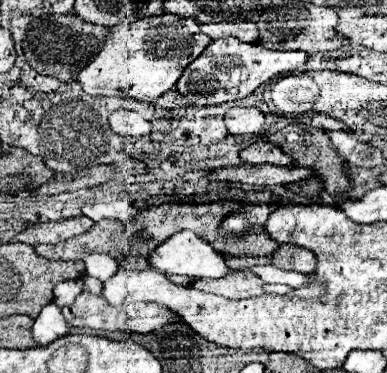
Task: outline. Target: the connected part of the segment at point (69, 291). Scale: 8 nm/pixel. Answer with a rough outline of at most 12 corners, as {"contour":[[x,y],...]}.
{"contour":[[82,280],[54,288],[54,302],[64,308],[84,290]]}

